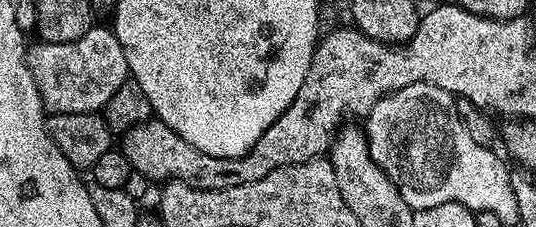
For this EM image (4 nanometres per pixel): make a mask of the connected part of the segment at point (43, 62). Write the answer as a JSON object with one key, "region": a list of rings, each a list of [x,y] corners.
{"region":[[[96,24],[92,29],[86,31],[77,42],[41,41],[40,46],[34,47],[33,50],[31,47],[27,51],[28,67],[32,69],[32,75],[38,84],[38,92],[44,101],[45,111],[52,114],[73,114],[74,112],[90,114],[103,111],[107,107],[110,96],[114,96],[114,92],[120,85],[129,81],[130,78],[130,74],[128,74],[129,51],[127,54],[126,51],[120,50],[122,42],[117,35],[116,38],[110,31],[103,30],[100,24]]]}

